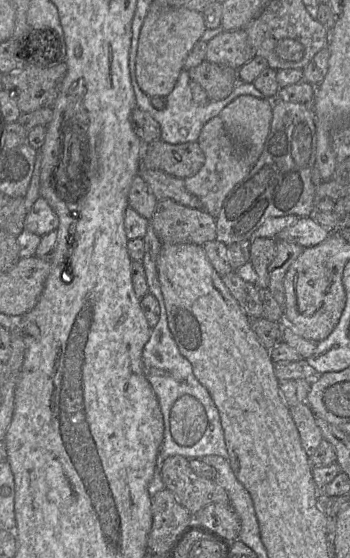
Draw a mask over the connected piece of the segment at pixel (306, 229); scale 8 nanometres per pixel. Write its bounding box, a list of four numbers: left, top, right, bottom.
[273,216,334,248]

